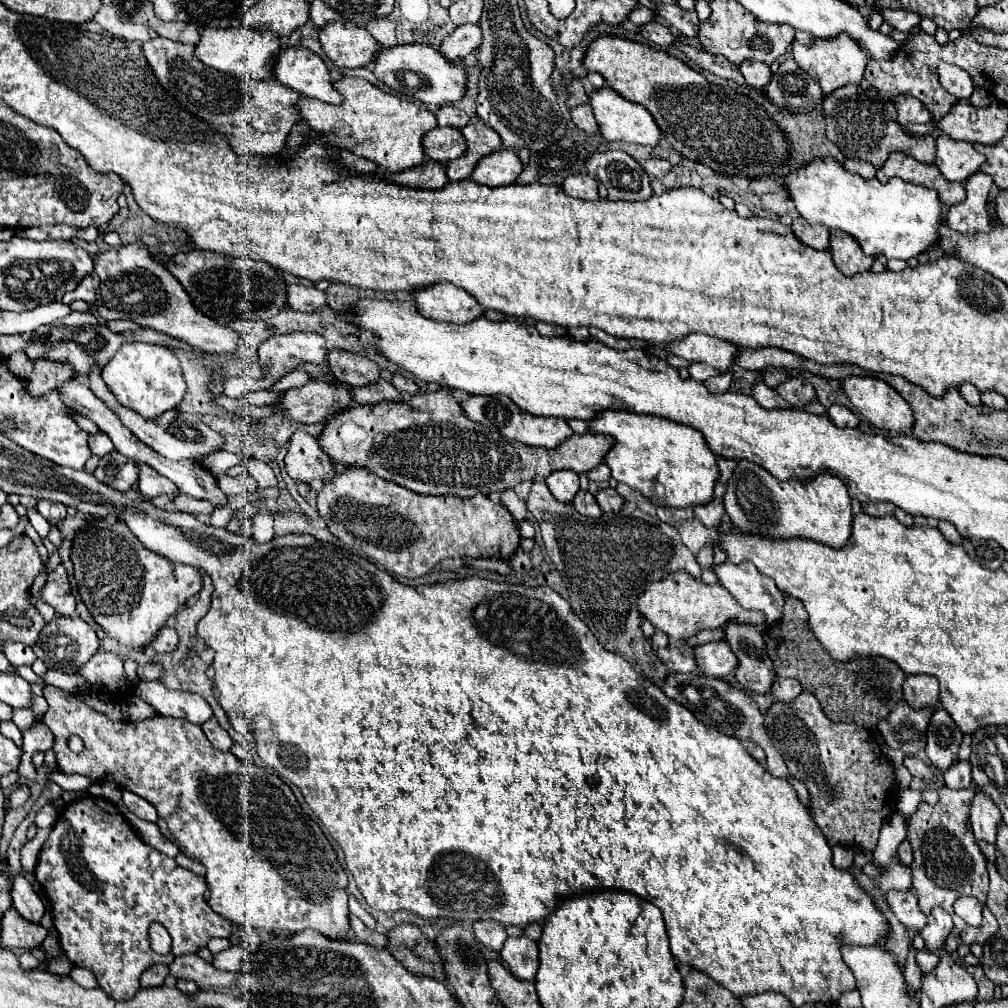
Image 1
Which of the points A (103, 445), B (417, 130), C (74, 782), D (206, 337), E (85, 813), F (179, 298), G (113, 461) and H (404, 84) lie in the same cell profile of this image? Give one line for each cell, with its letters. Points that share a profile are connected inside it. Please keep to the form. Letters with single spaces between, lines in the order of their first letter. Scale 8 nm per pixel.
A
B
C
D F
E
G
H

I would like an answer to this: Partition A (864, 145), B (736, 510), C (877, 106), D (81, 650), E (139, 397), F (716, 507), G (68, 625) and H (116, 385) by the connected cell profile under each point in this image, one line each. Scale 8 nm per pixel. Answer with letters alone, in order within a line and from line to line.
A C
B
D G
E H
F

